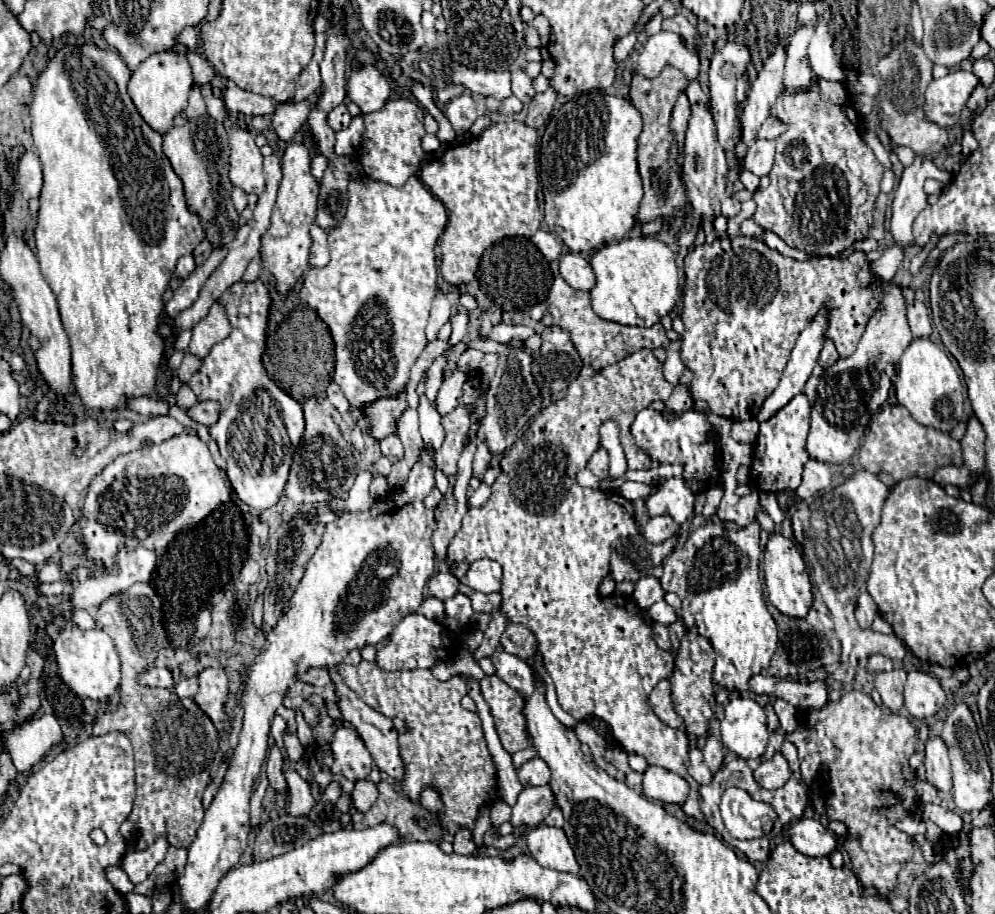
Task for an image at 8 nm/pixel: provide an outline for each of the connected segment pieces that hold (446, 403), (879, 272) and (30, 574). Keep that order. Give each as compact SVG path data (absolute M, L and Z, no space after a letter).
M456 370L450 378L446 378L440 386L438 392L438 400L436 400L436 410L446 416L448 412L452 412L458 404L460 404L460 396L462 396L462 384L466 382L466 374Z
M892 246L892 248L884 250L882 258L870 262L870 270L872 270L872 274L874 274L878 280L884 280L884 282L886 282L886 280L892 280L894 274L896 274L898 264L902 262L902 258L904 258L904 250Z
M12 558L12 560L8 560L12 566L16 566L26 578L30 578L32 580L32 584L38 584L38 580L34 578L34 564L28 564L26 560L20 560L20 558Z

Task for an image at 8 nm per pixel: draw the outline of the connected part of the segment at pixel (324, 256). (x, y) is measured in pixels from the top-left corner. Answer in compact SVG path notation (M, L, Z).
M312 226L310 228L310 236L312 236L312 248L310 248L310 266L326 266L330 262L330 252L328 252L328 236L320 226Z

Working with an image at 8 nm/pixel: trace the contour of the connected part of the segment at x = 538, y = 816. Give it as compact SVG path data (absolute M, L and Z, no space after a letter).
M548 786L526 788L512 806L512 826L538 826L554 808L554 796Z

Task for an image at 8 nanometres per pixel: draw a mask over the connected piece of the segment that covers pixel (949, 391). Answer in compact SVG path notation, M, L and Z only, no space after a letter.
M914 338L904 350L894 386L898 402L908 408L916 422L950 432L956 422L962 420L962 384L958 372L954 370L946 352L930 338Z

